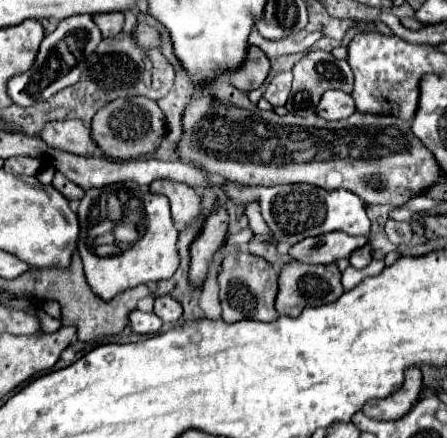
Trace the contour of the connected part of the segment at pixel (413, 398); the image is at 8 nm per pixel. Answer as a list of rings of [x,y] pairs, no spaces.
[[[411,367],[405,371],[405,383],[399,391],[381,401],[367,403],[363,407],[363,413],[377,421],[397,421],[405,413],[409,413],[409,409],[413,409],[413,405],[421,399],[421,389],[423,389],[423,375],[419,367]]]

